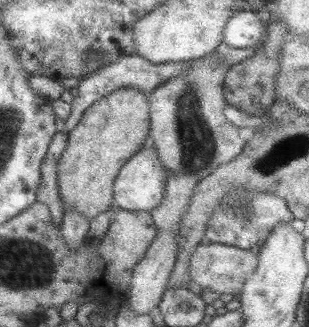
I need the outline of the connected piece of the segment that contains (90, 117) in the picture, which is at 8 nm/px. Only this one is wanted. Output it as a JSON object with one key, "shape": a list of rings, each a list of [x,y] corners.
{"shape":[[[133,87],[115,89],[98,101],[92,102],[80,118],[80,121],[69,131],[67,144],[57,163],[57,187],[63,203],[62,213],[72,209],[72,213],[80,214],[86,223],[104,211],[108,211],[113,203],[113,183],[121,165],[128,161],[145,143],[149,134],[149,101],[144,92]]]}

